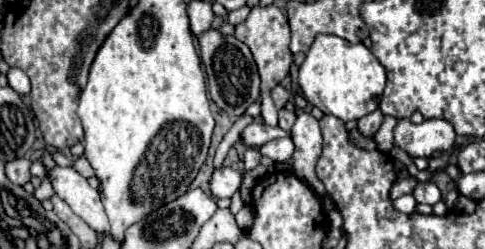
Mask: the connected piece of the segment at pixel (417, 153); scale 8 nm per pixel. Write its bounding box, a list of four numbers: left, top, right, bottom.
[393,119,455,157]

